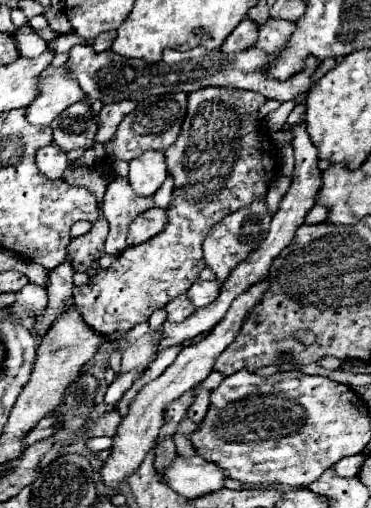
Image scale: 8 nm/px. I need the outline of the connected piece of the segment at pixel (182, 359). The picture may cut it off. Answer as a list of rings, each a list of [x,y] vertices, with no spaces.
[[[266,280],[254,284],[252,288],[248,288],[246,292],[242,292],[232,306],[228,308],[226,316],[196,344],[188,344],[180,350],[178,358],[164,370],[164,374],[160,374],[156,380],[152,380],[150,384],[146,384],[138,396],[134,398],[134,402],[130,404],[128,414],[124,416],[122,424],[118,426],[118,432],[114,436],[114,444],[112,444],[112,454],[108,456],[108,460],[104,462],[102,468],[102,480],[116,488],[120,480],[124,480],[126,476],[130,476],[130,472],[134,472],[134,468],[138,468],[138,464],[142,462],[142,456],[146,456],[146,452],[150,452],[150,448],[154,448],[158,434],[160,434],[160,426],[164,424],[164,410],[176,400],[180,398],[186,390],[196,388],[210,372],[212,366],[216,362],[216,358],[232,344],[232,340],[238,336],[242,320],[246,318],[246,314],[254,308],[254,304],[258,304],[258,300],[262,298],[262,292],[266,290]]]

